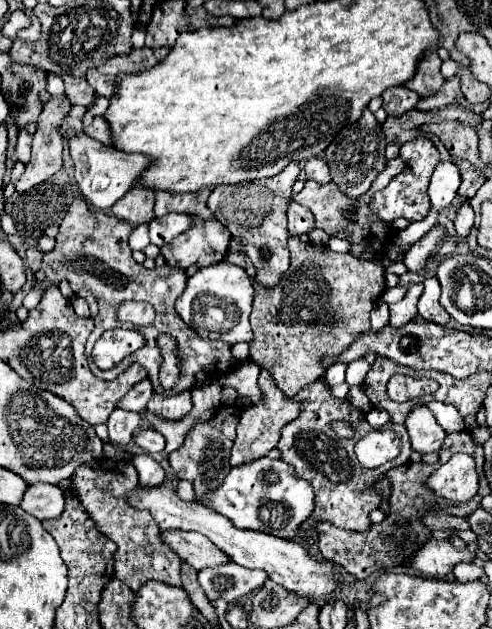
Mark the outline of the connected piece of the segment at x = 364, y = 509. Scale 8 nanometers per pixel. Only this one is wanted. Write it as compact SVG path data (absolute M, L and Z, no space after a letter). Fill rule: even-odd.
M317 379L311 385L303 387L295 395L295 401L301 405L301 413L299 413L297 419L293 419L289 425L283 427L277 449L281 451L281 459L285 463L293 463L297 475L301 475L301 479L311 481L313 483L313 489L315 489L315 511L311 515L313 521L305 521L303 523L303 529L307 531L315 521L329 521L329 523L333 523L335 527L341 527L341 529L365 531L371 525L369 513L381 505L381 499L373 491L375 483L391 467L409 463L411 443L409 443L409 437L407 437L405 425L393 425L393 429L397 433L401 433L401 455L397 459L393 459L391 463L379 467L379 469L365 471L359 465L359 461L357 461L357 457L353 453L355 443L363 435L371 433L371 429L373 429L365 421L365 415L359 413L349 401L335 399L331 395L329 385L325 385L321 379ZM337 419L353 421L353 429L357 429L353 433L353 439L345 439L345 437L335 435L335 431L331 429L331 423L337 421Z

